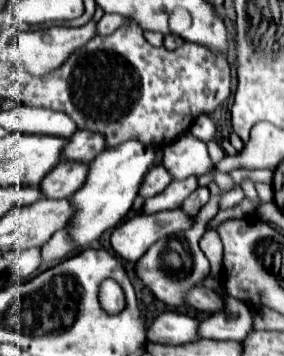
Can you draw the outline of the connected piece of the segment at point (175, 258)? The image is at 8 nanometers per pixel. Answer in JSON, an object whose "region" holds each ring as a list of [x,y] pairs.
{"region":[[[220,192],[218,196],[212,196],[210,202],[206,206],[200,208],[200,212],[194,216],[196,224],[184,232],[174,232],[172,236],[164,236],[164,240],[158,240],[156,244],[152,244],[152,248],[134,264],[134,272],[136,276],[142,280],[142,284],[146,288],[150,288],[154,292],[154,296],[168,304],[168,306],[184,306],[184,292],[188,292],[188,288],[202,284],[208,276],[210,276],[210,262],[204,256],[204,252],[198,246],[198,240],[202,238],[202,234],[208,228],[208,222],[216,216],[218,212],[218,200],[224,192]]]}

